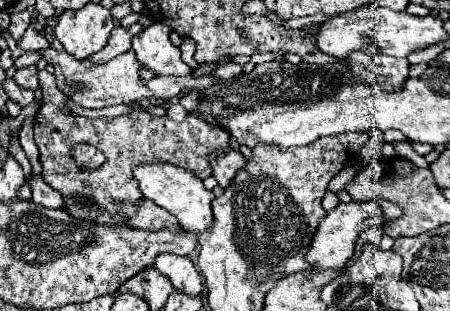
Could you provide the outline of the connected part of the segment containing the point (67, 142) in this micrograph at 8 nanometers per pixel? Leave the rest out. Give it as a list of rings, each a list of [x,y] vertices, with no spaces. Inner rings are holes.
[[[45,107],[43,111],[39,111],[35,115],[33,133],[35,133],[35,145],[39,145],[39,163],[43,167],[41,175],[47,185],[51,185],[53,189],[57,189],[63,195],[65,211],[69,211],[69,213],[73,211],[73,217],[79,217],[79,219],[89,219],[89,221],[95,221],[101,225],[123,225],[123,227],[127,227],[127,217],[121,211],[123,205],[143,199],[143,193],[139,191],[139,185],[133,177],[133,167],[143,165],[143,163],[171,163],[185,171],[191,171],[195,177],[199,177],[203,181],[211,175],[211,165],[209,165],[209,157],[207,157],[209,151],[227,149],[227,145],[229,145],[227,131],[201,121],[195,115],[187,115],[187,121],[183,121],[183,123],[175,123],[167,115],[155,117],[147,111],[135,111],[135,115],[123,115],[123,117],[115,117],[115,119],[87,119],[87,117],[79,117],[73,113],[65,113],[63,109],[55,109],[55,107],[47,109]],[[79,143],[87,143],[87,145],[101,149],[105,153],[105,163],[95,171],[79,169],[79,165],[75,165],[73,155],[71,155],[73,147]]]

